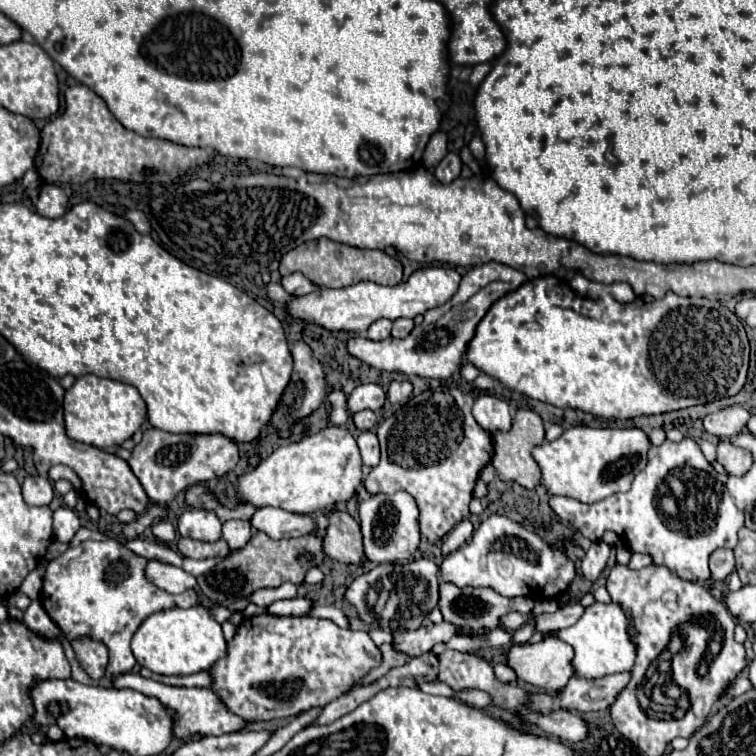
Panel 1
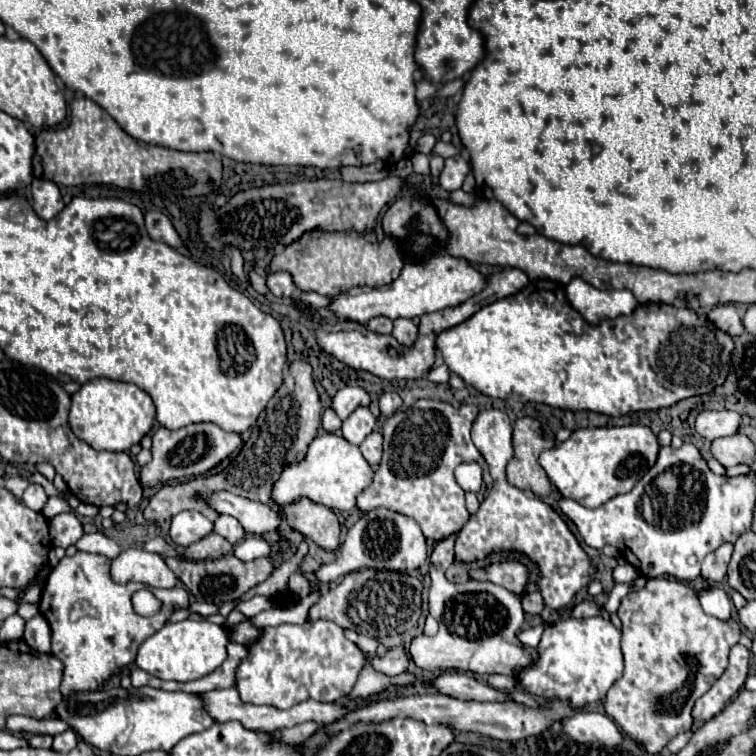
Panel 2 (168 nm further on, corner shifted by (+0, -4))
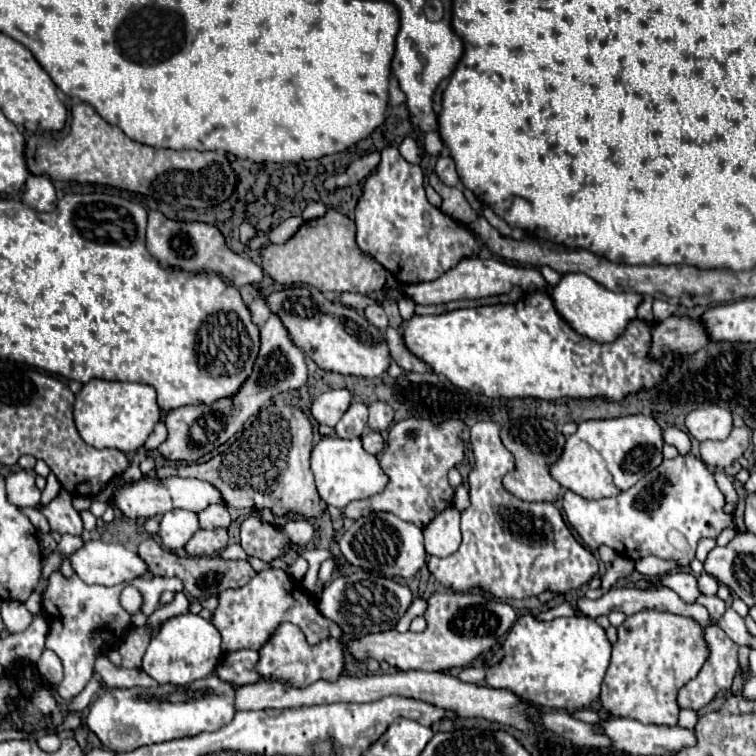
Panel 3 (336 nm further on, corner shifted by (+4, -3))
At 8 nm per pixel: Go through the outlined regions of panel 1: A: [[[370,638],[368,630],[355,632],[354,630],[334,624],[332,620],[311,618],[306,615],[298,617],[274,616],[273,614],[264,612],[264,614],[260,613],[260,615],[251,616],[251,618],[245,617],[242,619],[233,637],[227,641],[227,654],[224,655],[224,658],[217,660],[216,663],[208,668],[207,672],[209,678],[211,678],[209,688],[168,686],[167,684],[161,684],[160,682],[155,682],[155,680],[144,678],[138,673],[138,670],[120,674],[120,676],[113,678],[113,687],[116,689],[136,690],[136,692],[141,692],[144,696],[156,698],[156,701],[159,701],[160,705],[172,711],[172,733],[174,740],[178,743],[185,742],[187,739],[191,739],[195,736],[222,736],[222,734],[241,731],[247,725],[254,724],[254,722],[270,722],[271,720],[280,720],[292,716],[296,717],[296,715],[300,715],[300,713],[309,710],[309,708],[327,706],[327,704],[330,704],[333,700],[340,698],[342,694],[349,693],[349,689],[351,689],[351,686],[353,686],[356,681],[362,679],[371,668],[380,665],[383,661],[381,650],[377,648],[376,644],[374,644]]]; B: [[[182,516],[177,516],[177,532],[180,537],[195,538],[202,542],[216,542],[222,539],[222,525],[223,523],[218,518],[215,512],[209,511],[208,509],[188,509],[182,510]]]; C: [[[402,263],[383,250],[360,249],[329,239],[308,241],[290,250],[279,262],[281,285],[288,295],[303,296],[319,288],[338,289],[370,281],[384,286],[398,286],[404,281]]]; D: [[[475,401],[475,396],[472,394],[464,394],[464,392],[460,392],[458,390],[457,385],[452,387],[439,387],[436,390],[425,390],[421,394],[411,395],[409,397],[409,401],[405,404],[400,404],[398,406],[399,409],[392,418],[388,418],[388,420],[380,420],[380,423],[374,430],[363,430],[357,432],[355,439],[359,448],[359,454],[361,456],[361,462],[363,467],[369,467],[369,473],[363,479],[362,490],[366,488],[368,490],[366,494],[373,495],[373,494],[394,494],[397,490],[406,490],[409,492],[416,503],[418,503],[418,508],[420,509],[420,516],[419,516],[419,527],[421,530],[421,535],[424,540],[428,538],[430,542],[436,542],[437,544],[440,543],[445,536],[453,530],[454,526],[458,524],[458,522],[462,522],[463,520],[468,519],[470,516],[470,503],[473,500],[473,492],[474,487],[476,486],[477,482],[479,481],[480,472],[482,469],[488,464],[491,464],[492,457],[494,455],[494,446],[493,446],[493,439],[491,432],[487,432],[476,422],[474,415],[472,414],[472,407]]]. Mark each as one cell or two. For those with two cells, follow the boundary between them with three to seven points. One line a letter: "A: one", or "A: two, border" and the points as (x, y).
A: two, border (209, 687), (230, 712), (241, 717), (247, 724)
B: one
C: two, border (282, 277), (295, 271), (300, 271), (319, 287)
D: two, border (374, 430), (378, 439), (380, 456), (379, 461), (370, 469)

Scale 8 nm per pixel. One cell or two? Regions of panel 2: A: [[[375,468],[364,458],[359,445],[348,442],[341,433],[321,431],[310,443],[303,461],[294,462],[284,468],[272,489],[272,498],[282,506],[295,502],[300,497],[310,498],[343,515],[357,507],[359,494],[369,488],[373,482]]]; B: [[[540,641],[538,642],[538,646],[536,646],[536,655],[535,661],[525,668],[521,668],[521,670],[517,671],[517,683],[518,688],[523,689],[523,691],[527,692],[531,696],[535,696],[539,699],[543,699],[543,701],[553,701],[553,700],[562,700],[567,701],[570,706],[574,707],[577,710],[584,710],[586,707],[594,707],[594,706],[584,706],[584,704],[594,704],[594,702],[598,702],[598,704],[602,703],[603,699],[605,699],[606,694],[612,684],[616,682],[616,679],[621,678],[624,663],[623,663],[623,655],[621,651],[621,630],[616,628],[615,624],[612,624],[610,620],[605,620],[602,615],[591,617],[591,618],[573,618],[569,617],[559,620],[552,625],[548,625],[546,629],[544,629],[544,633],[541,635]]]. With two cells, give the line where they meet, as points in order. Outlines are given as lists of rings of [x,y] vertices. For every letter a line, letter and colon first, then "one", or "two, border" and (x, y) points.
A: one
B: one

